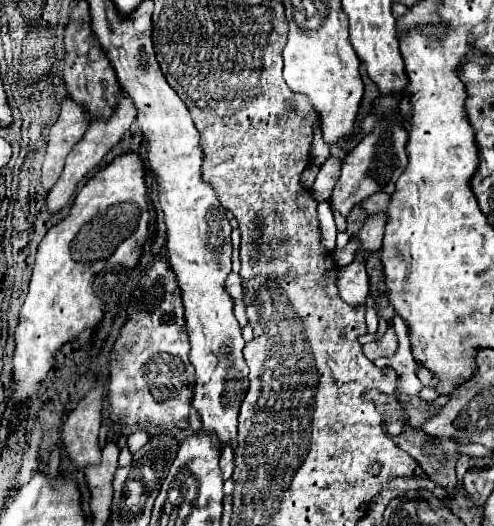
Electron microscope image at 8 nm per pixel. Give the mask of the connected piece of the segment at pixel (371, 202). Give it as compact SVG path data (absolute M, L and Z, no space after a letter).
M376 193L372 197L368 197L366 201L362 201L362 207L368 211L368 213L388 213L388 205L390 205L390 195L388 193Z

